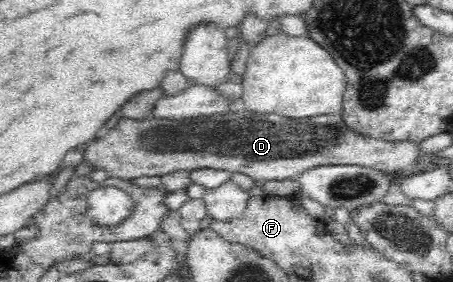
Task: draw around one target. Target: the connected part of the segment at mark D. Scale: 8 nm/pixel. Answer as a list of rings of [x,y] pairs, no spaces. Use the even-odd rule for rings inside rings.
[[[245,109],[238,113],[223,113],[209,117],[200,116],[183,120],[167,120],[163,118],[147,118],[133,121],[121,118],[113,129],[101,139],[95,139],[85,145],[82,161],[87,162],[91,168],[104,169],[109,177],[129,180],[136,177],[153,177],[154,175],[167,175],[173,171],[184,169],[213,168],[223,171],[239,172],[251,177],[254,181],[283,181],[296,178],[320,165],[349,164],[363,167],[372,167],[382,172],[404,172],[415,165],[421,156],[420,144],[411,140],[381,140],[372,136],[361,136],[349,127],[339,115],[317,115],[304,119],[290,119],[279,114],[258,114]]]

